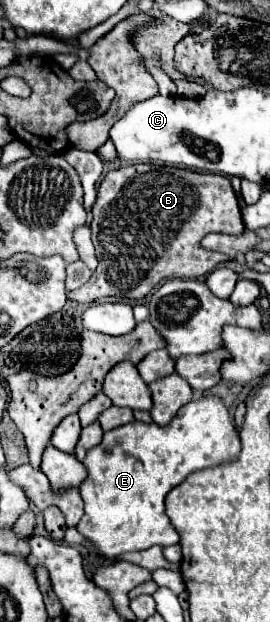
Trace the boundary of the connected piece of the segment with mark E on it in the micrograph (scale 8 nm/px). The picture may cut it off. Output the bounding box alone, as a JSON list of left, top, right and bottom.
[76,397,240,561]

